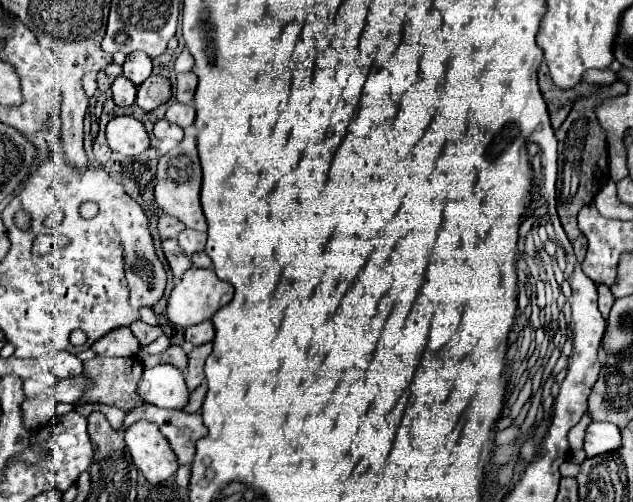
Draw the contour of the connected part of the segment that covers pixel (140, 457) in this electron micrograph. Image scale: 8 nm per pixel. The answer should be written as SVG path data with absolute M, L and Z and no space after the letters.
M138 420L126 430L124 440L134 464L148 482L160 484L176 474L176 456L156 424L148 420Z

